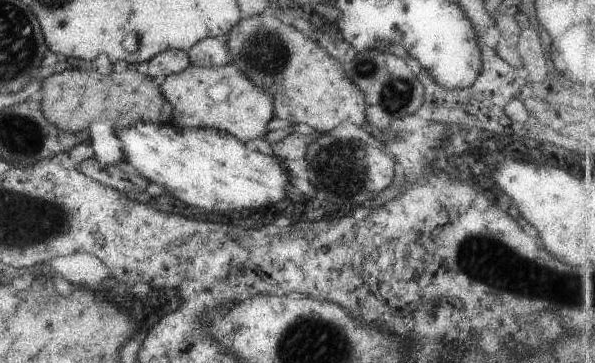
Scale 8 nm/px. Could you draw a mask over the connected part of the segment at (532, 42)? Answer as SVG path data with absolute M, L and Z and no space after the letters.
M529 26L519 32L517 51L523 67L528 71L527 83L540 82L550 73L549 61L544 59L545 47L538 37L537 28Z

